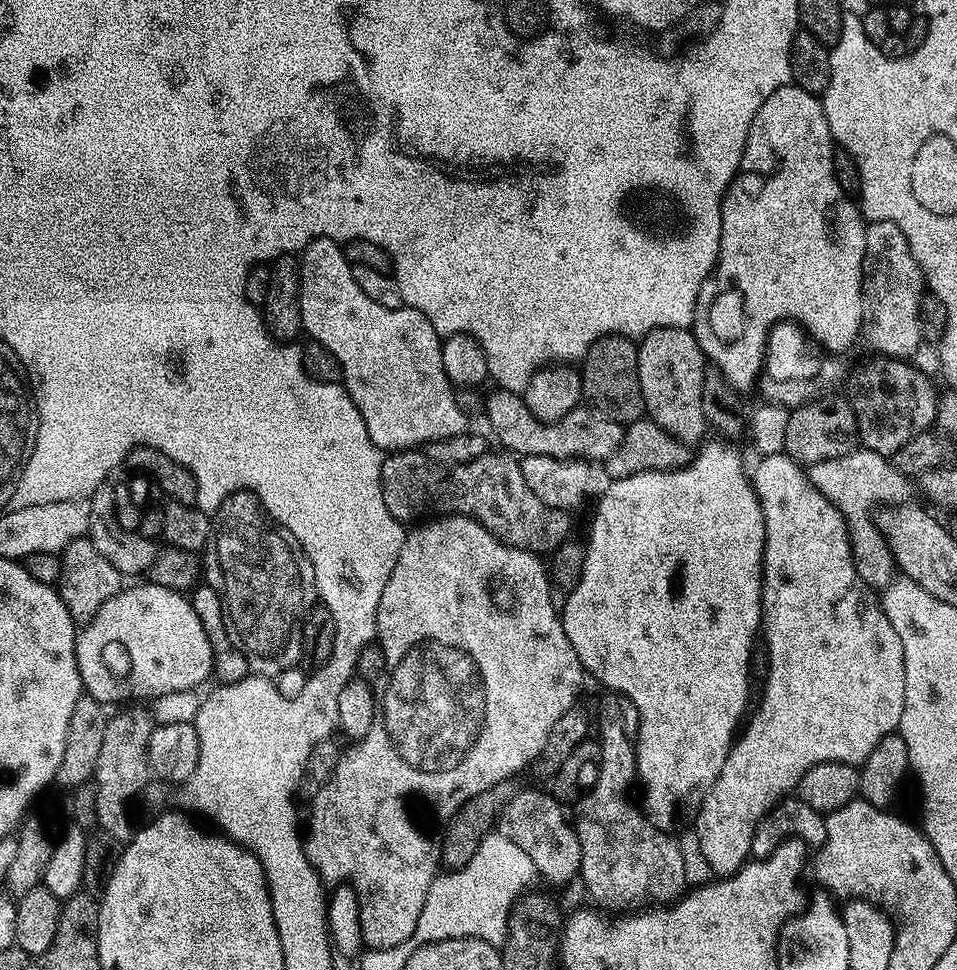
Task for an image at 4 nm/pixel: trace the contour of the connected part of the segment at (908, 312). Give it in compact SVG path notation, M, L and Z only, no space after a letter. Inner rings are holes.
M873 220L866 227L866 254L864 255L864 326L862 329L863 339L868 339L868 344L873 348L873 353L879 354L884 358L894 360L908 360L912 358L919 348L922 348L920 338L920 299L926 295L926 285L924 275L918 266L918 262L914 262L914 254L910 254L910 242L906 242L906 234L902 234L902 230L898 230L898 226L894 226L894 222L889 220Z

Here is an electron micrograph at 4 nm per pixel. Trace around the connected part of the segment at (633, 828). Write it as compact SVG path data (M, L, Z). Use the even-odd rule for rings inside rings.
M608 694L600 704L600 733L598 739L602 750L602 762L598 770L598 782L588 791L587 796L579 801L574 812L574 827L580 840L580 874L584 888L592 895L591 903L604 910L640 910L645 907L644 900L652 900L653 905L667 906L685 895L686 870L682 866L680 845L671 840L665 829L655 827L641 805L631 800L632 784L637 783L636 742L633 729L628 728L629 709L623 708L621 697Z

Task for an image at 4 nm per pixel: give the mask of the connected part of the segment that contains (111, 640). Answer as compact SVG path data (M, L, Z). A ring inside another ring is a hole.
M144 582L114 594L76 637L83 691L105 706L148 702L175 691L196 690L213 675L210 638L194 614L191 599L173 588L140 583Z

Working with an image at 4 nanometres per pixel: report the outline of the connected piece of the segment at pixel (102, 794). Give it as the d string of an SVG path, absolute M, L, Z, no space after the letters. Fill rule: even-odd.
M128 706L115 716L109 715L106 734L102 737L102 750L98 754L98 766L94 777L96 805L98 806L98 824L114 839L127 842L134 835L132 820L124 809L124 792L135 786L143 786L150 779L148 766L148 743L154 727L153 717L143 712L143 707ZM128 708L128 709L127 709Z

